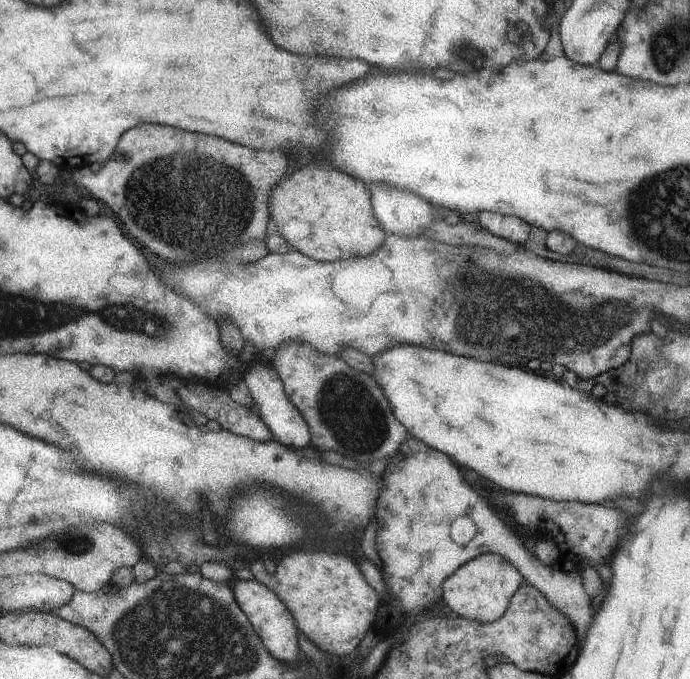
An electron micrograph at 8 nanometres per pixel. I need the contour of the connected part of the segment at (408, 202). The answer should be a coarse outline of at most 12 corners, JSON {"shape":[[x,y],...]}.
{"shape":[[373,184],[372,210],[387,234],[423,236],[440,215],[409,190]]}

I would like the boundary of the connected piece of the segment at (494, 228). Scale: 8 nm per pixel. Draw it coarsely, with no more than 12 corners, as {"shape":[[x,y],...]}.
{"shape":[[478,212],[477,224],[493,236],[525,242],[529,224],[491,212]]}

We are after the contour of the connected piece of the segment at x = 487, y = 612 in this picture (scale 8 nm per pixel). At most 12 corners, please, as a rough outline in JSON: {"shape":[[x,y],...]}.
{"shape":[[499,554],[461,565],[442,584],[459,618],[493,622],[524,577]]}

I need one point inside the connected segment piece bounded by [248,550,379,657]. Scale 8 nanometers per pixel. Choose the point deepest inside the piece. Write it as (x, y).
(330, 601)

